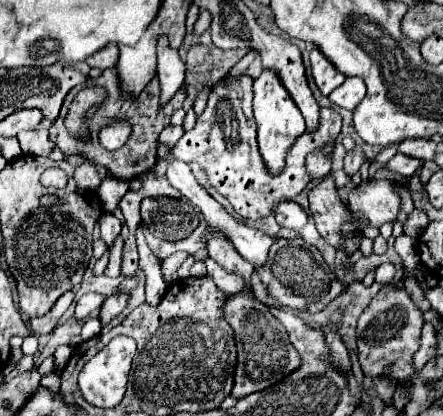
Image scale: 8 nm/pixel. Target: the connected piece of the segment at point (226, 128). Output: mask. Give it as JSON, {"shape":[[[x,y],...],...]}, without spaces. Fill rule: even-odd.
{"shape":[[[241,75],[241,77],[235,77],[235,79],[229,79],[227,83],[217,83],[211,91],[211,97],[209,97],[209,105],[205,107],[203,115],[197,119],[197,125],[187,131],[179,141],[177,145],[173,147],[173,157],[179,159],[179,161],[185,161],[185,163],[191,163],[191,161],[197,161],[201,163],[201,167],[205,169],[205,173],[209,175],[209,181],[211,185],[225,197],[229,199],[229,203],[233,205],[233,209],[243,217],[243,219],[251,219],[251,221],[257,221],[261,217],[267,217],[275,205],[279,201],[289,201],[293,199],[295,195],[299,195],[309,183],[311,183],[311,175],[307,173],[307,167],[305,167],[305,159],[309,153],[329,145],[329,149],[333,151],[331,143],[335,143],[339,131],[341,131],[341,117],[339,113],[335,113],[333,109],[321,109],[321,123],[319,123],[319,129],[315,133],[303,133],[295,145],[291,147],[289,155],[287,155],[287,165],[285,165],[285,171],[281,175],[269,175],[265,171],[265,165],[261,161],[261,155],[259,155],[259,149],[257,149],[257,141],[255,141],[255,119],[253,119],[253,109],[251,109],[251,101],[253,101],[253,79],[247,77],[247,75]]]}

